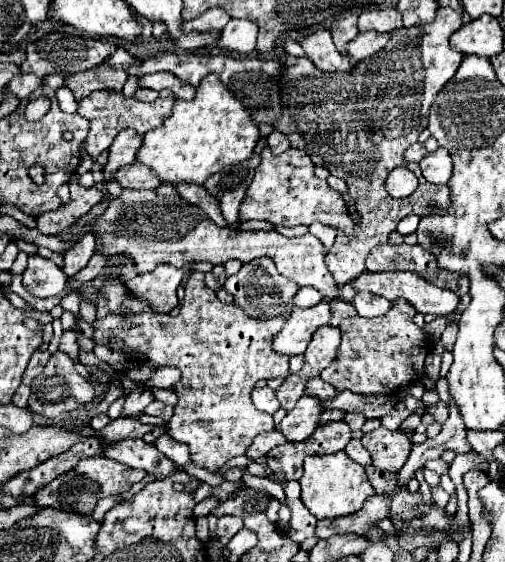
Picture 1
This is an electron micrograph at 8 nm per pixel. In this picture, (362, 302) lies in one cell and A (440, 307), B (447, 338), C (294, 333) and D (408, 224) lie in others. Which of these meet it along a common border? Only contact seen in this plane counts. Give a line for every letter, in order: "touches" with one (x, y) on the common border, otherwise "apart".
A: touches (375, 294)
B: apart
C: apart
D: apart

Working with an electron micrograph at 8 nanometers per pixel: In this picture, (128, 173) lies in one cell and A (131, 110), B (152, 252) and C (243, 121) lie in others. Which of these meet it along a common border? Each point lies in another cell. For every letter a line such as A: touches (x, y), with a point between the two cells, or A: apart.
A: apart
B: touches (138, 189)
C: touches (150, 170)

